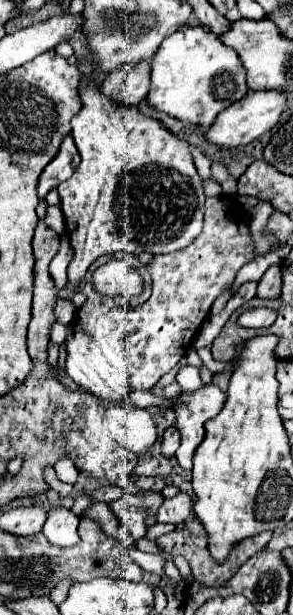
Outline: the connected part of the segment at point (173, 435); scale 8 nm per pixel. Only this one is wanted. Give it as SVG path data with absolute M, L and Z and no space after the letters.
M168 427L168 429L164 431L162 441L160 441L160 447L162 447L162 455L164 455L166 459L172 459L172 457L176 455L176 449L178 449L178 445L180 445L178 439L180 439L180 437L178 437L178 433L176 433L174 427Z

